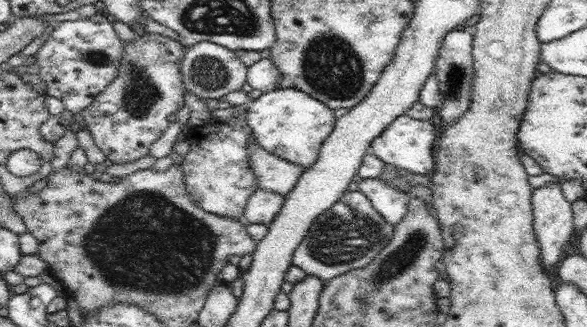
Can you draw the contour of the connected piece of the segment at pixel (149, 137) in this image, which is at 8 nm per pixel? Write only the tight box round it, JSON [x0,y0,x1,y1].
[81,32,186,162]

